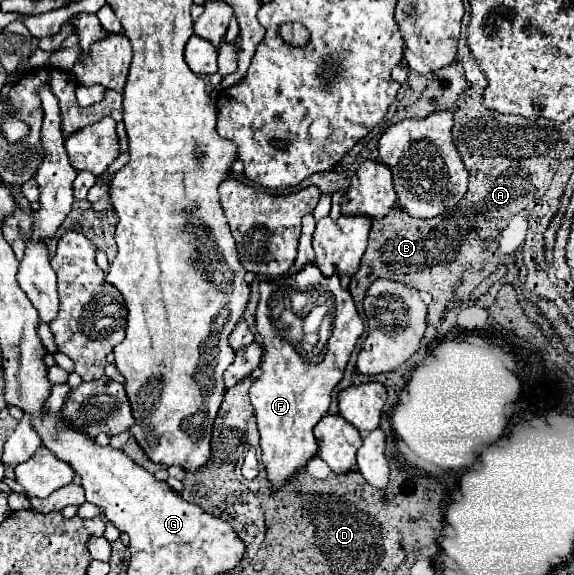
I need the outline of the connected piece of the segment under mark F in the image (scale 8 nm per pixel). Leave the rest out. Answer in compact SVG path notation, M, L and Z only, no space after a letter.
M280 278L274 282L260 282L260 304L256 310L256 330L264 346L262 374L250 388L250 402L256 412L258 432L260 432L260 448L262 448L262 464L268 472L268 480L272 490L278 490L292 478L298 470L302 470L310 458L318 454L318 444L312 434L312 428L326 416L332 390L342 380L344 368L350 360L350 354L364 332L362 318L356 312L352 296L348 290L340 286L340 278L318 278L318 286L328 290L334 296L334 328L326 344L326 354L322 358L306 358L302 352L292 346L286 334L280 334L280 314L284 312L282 300L292 290L292 280Z

